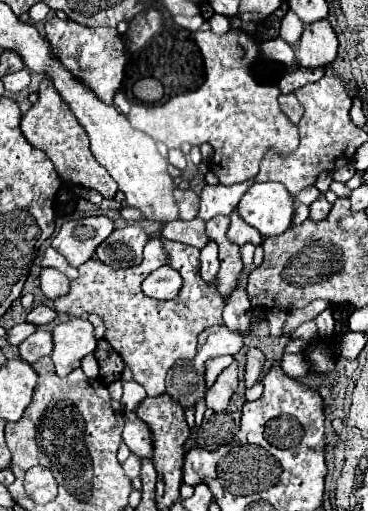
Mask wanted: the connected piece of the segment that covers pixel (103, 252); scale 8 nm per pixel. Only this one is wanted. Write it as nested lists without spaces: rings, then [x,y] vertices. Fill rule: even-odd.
[[[127,226],[115,230],[107,242],[103,242],[95,254],[101,262],[107,262],[111,268],[131,268],[139,266],[143,260],[143,246],[149,242],[149,234],[139,226]]]

